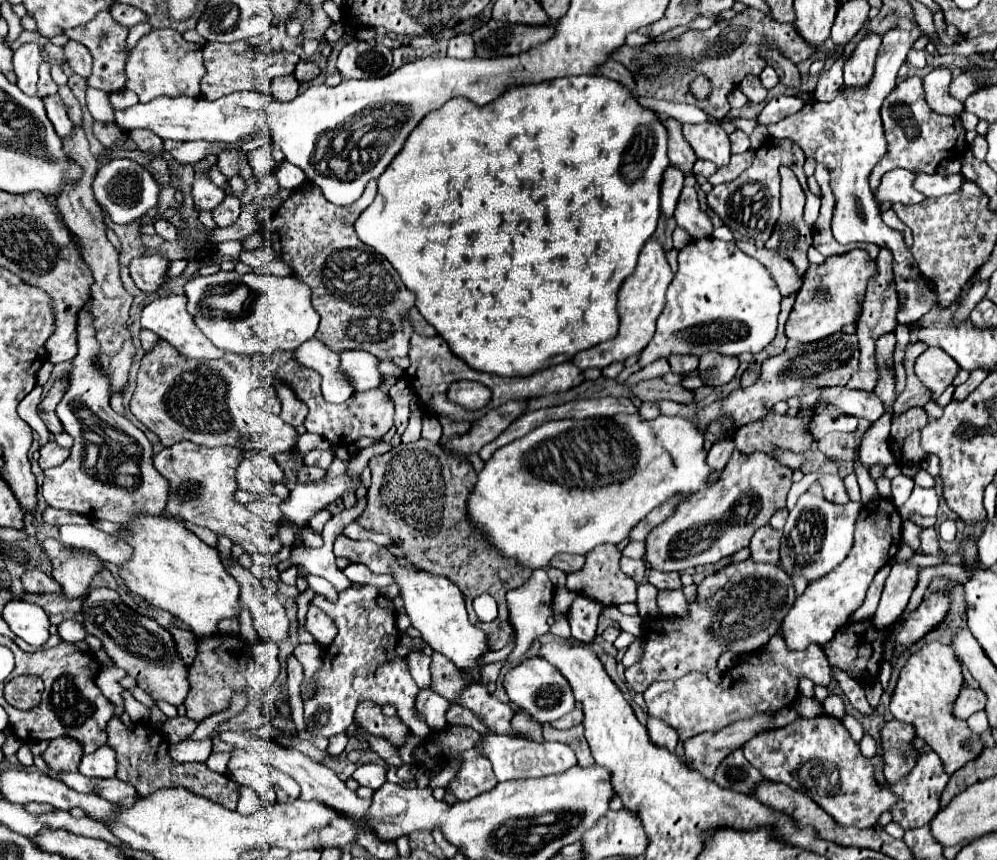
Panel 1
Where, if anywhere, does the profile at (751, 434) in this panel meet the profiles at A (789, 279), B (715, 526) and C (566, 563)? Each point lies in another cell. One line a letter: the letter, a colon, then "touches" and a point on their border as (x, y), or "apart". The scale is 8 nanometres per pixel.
A: apart
B: touches (754, 452)
C: apart

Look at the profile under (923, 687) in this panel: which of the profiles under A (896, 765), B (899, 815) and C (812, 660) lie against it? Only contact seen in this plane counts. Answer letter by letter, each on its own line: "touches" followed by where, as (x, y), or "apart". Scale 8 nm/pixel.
A: touches (907, 723)
B: touches (941, 762)
C: apart

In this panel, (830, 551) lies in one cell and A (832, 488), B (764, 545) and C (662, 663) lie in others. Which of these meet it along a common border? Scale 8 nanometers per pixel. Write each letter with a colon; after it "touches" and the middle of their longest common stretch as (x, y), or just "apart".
A: touches (833, 501)
B: touches (779, 547)
C: touches (784, 570)

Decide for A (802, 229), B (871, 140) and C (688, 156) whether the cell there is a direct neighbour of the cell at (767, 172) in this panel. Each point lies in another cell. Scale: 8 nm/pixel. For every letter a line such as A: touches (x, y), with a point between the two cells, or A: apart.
A: touches (778, 214)
B: touches (792, 141)
C: apart

